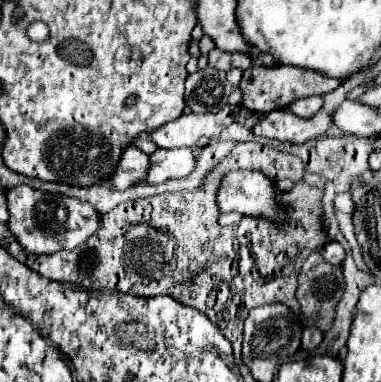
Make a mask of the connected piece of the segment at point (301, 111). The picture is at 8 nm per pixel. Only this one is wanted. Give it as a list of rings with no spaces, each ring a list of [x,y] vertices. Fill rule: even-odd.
[[[315,95],[315,97],[307,97],[307,99],[299,99],[295,103],[291,103],[287,109],[293,111],[295,115],[299,117],[313,117],[319,109],[323,107],[323,97],[321,95]]]

